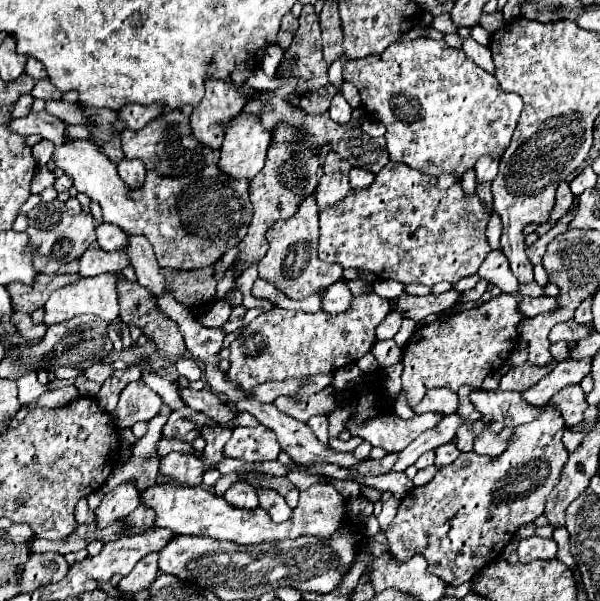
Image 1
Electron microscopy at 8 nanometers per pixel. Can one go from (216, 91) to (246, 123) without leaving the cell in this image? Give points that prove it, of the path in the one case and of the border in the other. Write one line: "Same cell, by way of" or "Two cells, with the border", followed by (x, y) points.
Two cells, with the border (220, 149), (225, 137), (225, 130), (228, 129), (229, 122), (232, 121), (233, 116), (236, 116), (240, 111), (242, 111)

